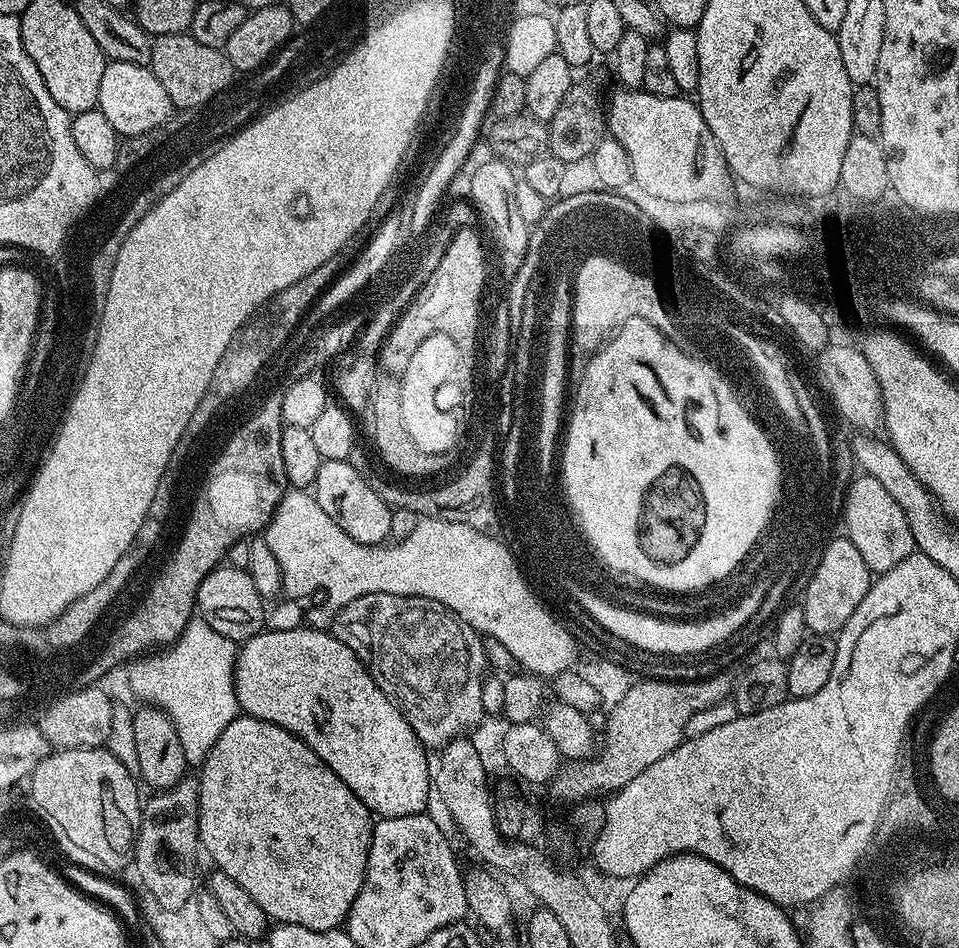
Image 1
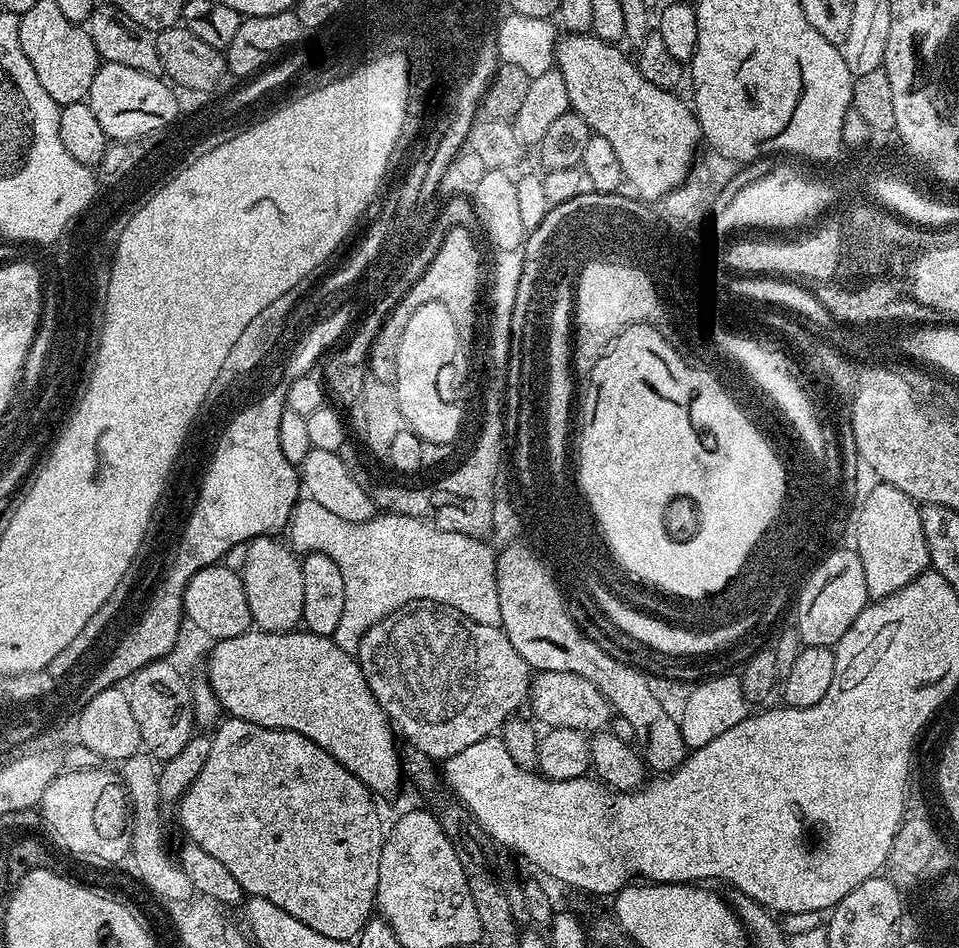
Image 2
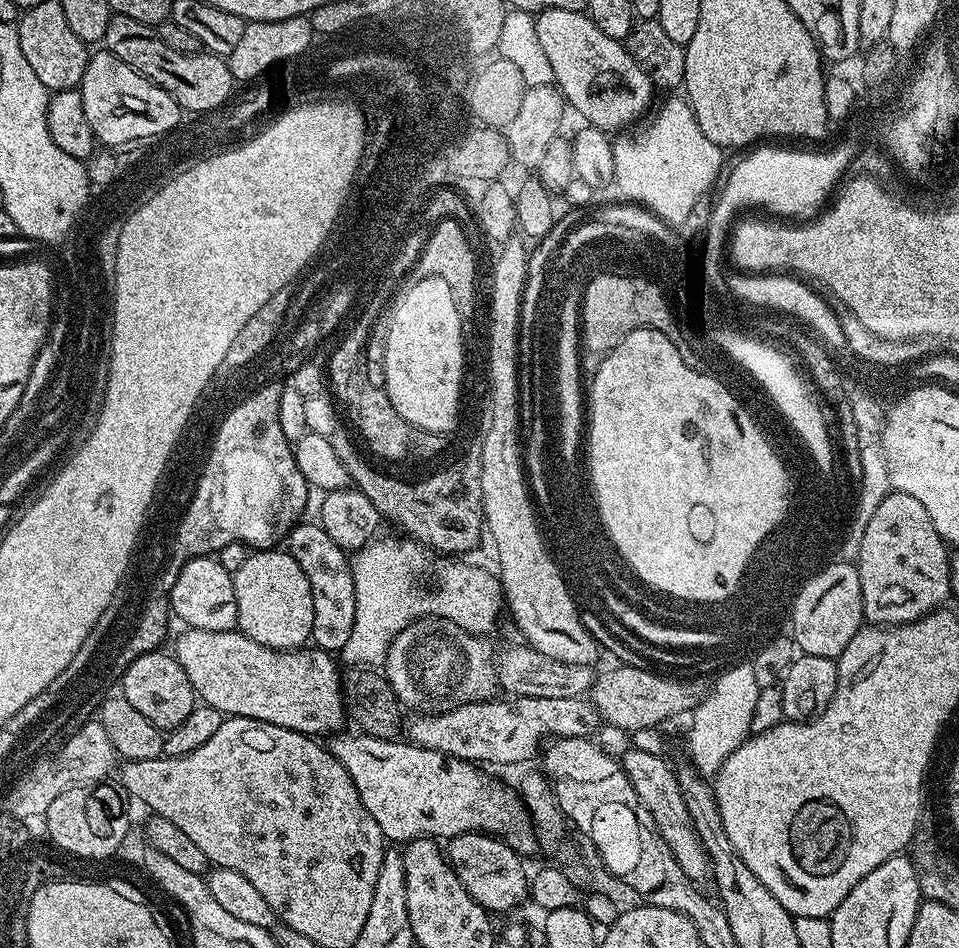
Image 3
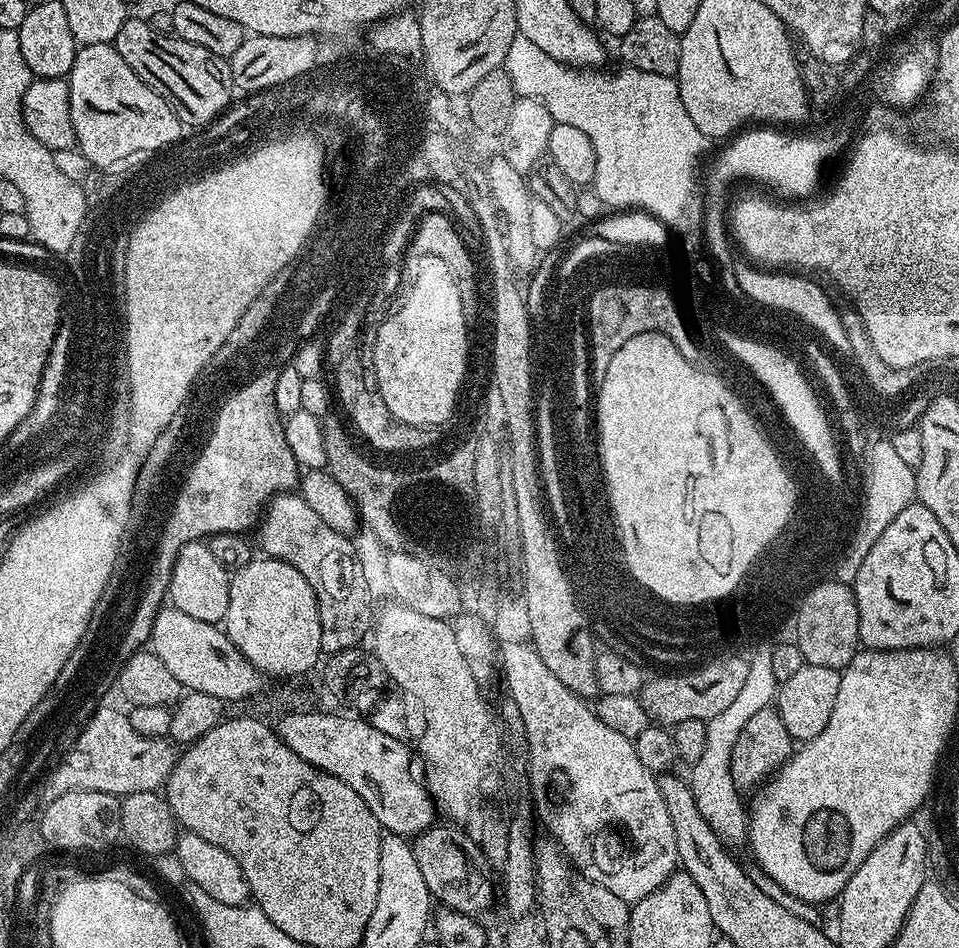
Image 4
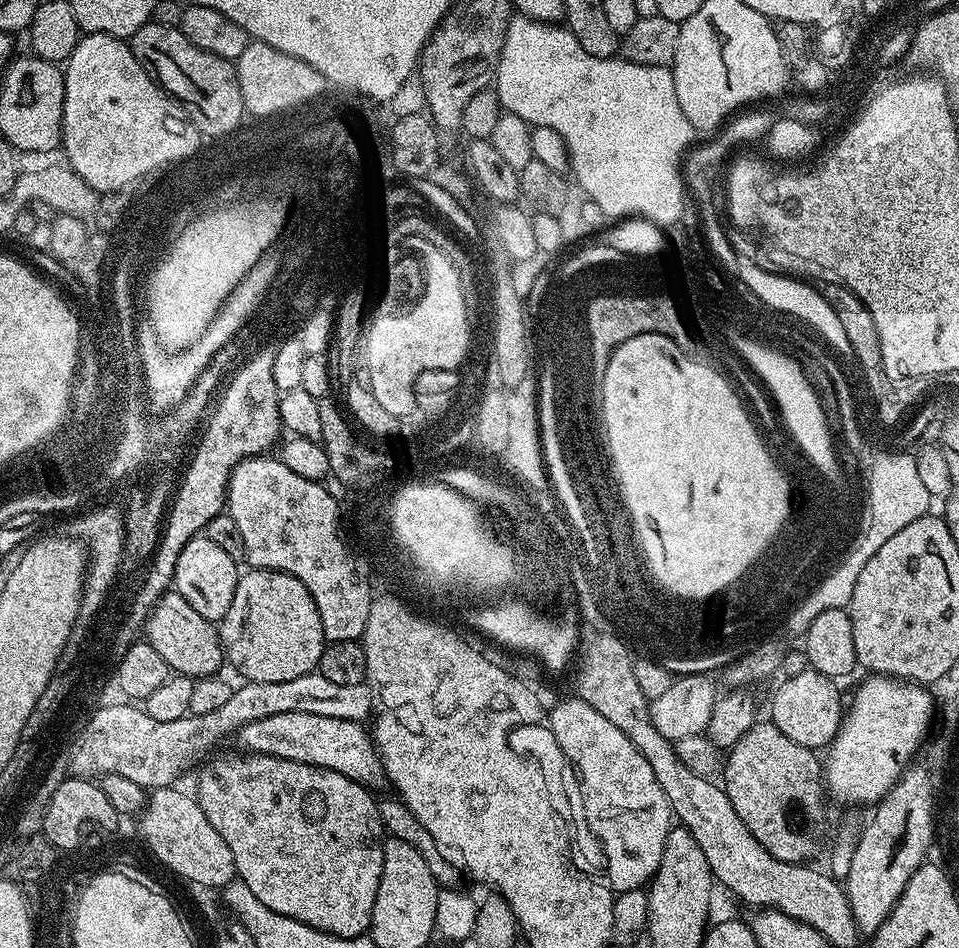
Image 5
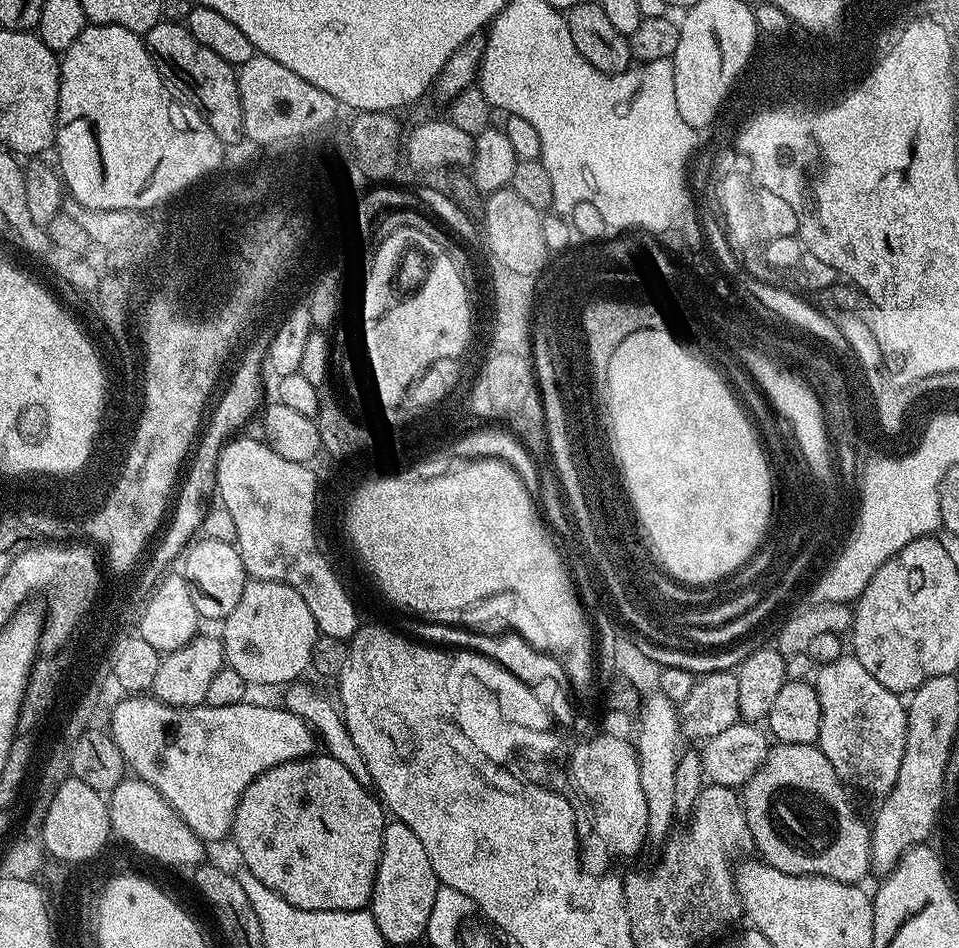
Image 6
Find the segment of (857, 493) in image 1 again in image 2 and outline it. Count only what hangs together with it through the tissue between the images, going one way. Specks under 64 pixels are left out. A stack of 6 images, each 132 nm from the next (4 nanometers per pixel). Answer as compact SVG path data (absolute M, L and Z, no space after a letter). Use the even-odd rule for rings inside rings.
M883 482L873 483L873 488L869 490L864 496L864 501L860 504L860 509L855 509L854 518L856 514L856 544L854 543L854 550L858 554L858 558L862 558L862 571L866 573L866 590L869 597L879 598L881 596L889 596L898 590L902 590L902 586L906 586L910 582L914 582L914 578L918 578L922 573L929 571L930 561L928 558L928 547L926 546L926 534L922 530L922 520L920 518L920 508L917 501L911 500L906 494L902 494L902 490L898 490L894 486Z

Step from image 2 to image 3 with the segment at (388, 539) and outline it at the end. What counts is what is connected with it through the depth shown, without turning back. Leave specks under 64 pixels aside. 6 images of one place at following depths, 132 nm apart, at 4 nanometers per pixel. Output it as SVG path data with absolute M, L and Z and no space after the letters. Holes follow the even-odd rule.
M373 539L351 557L352 577L356 591L354 630L346 642L342 659L348 666L380 666L390 642L411 624L414 618L432 613L462 626L473 636L487 637L502 616L503 593L499 579L484 568L463 564L460 558L440 558L436 564L436 596L431 596L420 583L432 568L433 553L420 541Z

